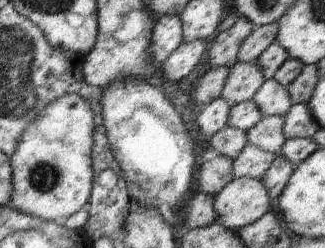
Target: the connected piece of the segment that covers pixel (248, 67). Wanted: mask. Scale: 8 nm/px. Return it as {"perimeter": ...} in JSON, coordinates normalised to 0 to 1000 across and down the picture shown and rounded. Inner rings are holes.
{"perimeter":[[[729,250],[708,270],[677,391],[708,427],[757,411],[797,367],[818,319],[785,250]]]}

